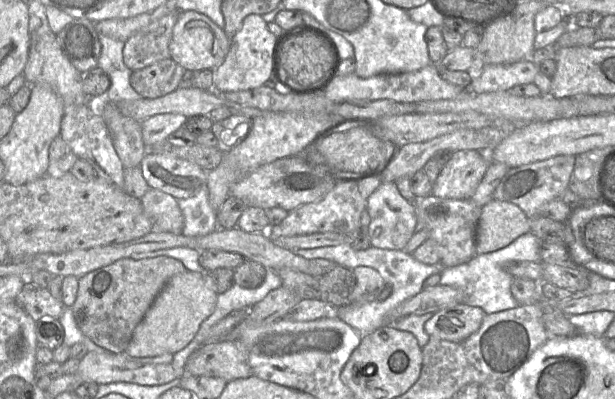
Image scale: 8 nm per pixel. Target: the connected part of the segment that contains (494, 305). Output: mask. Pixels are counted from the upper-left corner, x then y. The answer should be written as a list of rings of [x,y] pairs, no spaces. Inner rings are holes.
[[[529,231],[500,250],[476,255],[467,263],[444,268],[439,284],[458,289],[462,293],[461,303],[479,307],[486,315],[517,308],[519,303],[511,293],[513,277],[507,266],[515,262],[538,262],[541,260],[540,250],[541,241]]]

